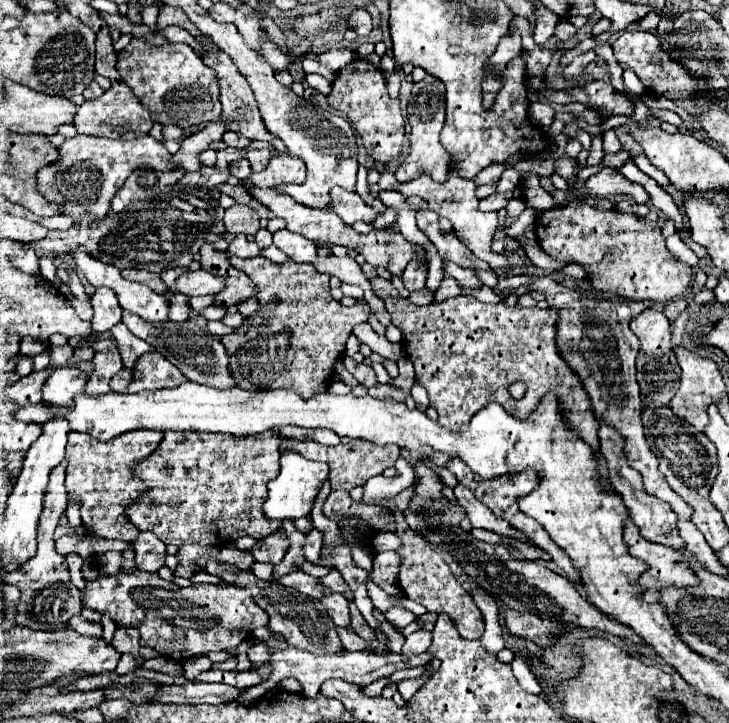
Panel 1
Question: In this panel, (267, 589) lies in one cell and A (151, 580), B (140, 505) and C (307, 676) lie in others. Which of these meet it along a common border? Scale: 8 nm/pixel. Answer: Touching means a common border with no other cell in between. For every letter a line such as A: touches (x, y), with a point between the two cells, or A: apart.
A: touches (252, 598)
B: touches (200, 544)
C: touches (314, 653)

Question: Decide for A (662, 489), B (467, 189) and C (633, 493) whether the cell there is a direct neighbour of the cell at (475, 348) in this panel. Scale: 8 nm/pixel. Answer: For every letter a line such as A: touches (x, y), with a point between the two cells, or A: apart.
A: touches (571, 366)
B: apart
C: touches (598, 435)

